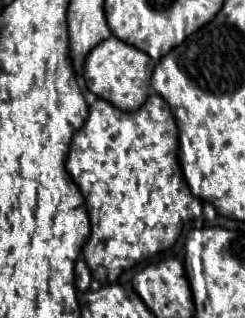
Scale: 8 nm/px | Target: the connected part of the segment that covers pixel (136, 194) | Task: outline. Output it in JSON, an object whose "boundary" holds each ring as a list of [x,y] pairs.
{"boundary":[[[151,95],[137,113],[125,113],[103,99],[97,99],[93,105],[89,105],[89,117],[85,125],[73,135],[67,155],[67,171],[81,189],[85,205],[89,207],[87,213],[91,219],[91,235],[83,245],[83,257],[93,271],[93,279],[99,283],[115,283],[125,269],[131,269],[139,261],[171,249],[179,239],[183,225],[202,215],[202,202],[191,195],[183,179],[177,151],[179,131],[175,117],[163,97]]]}

